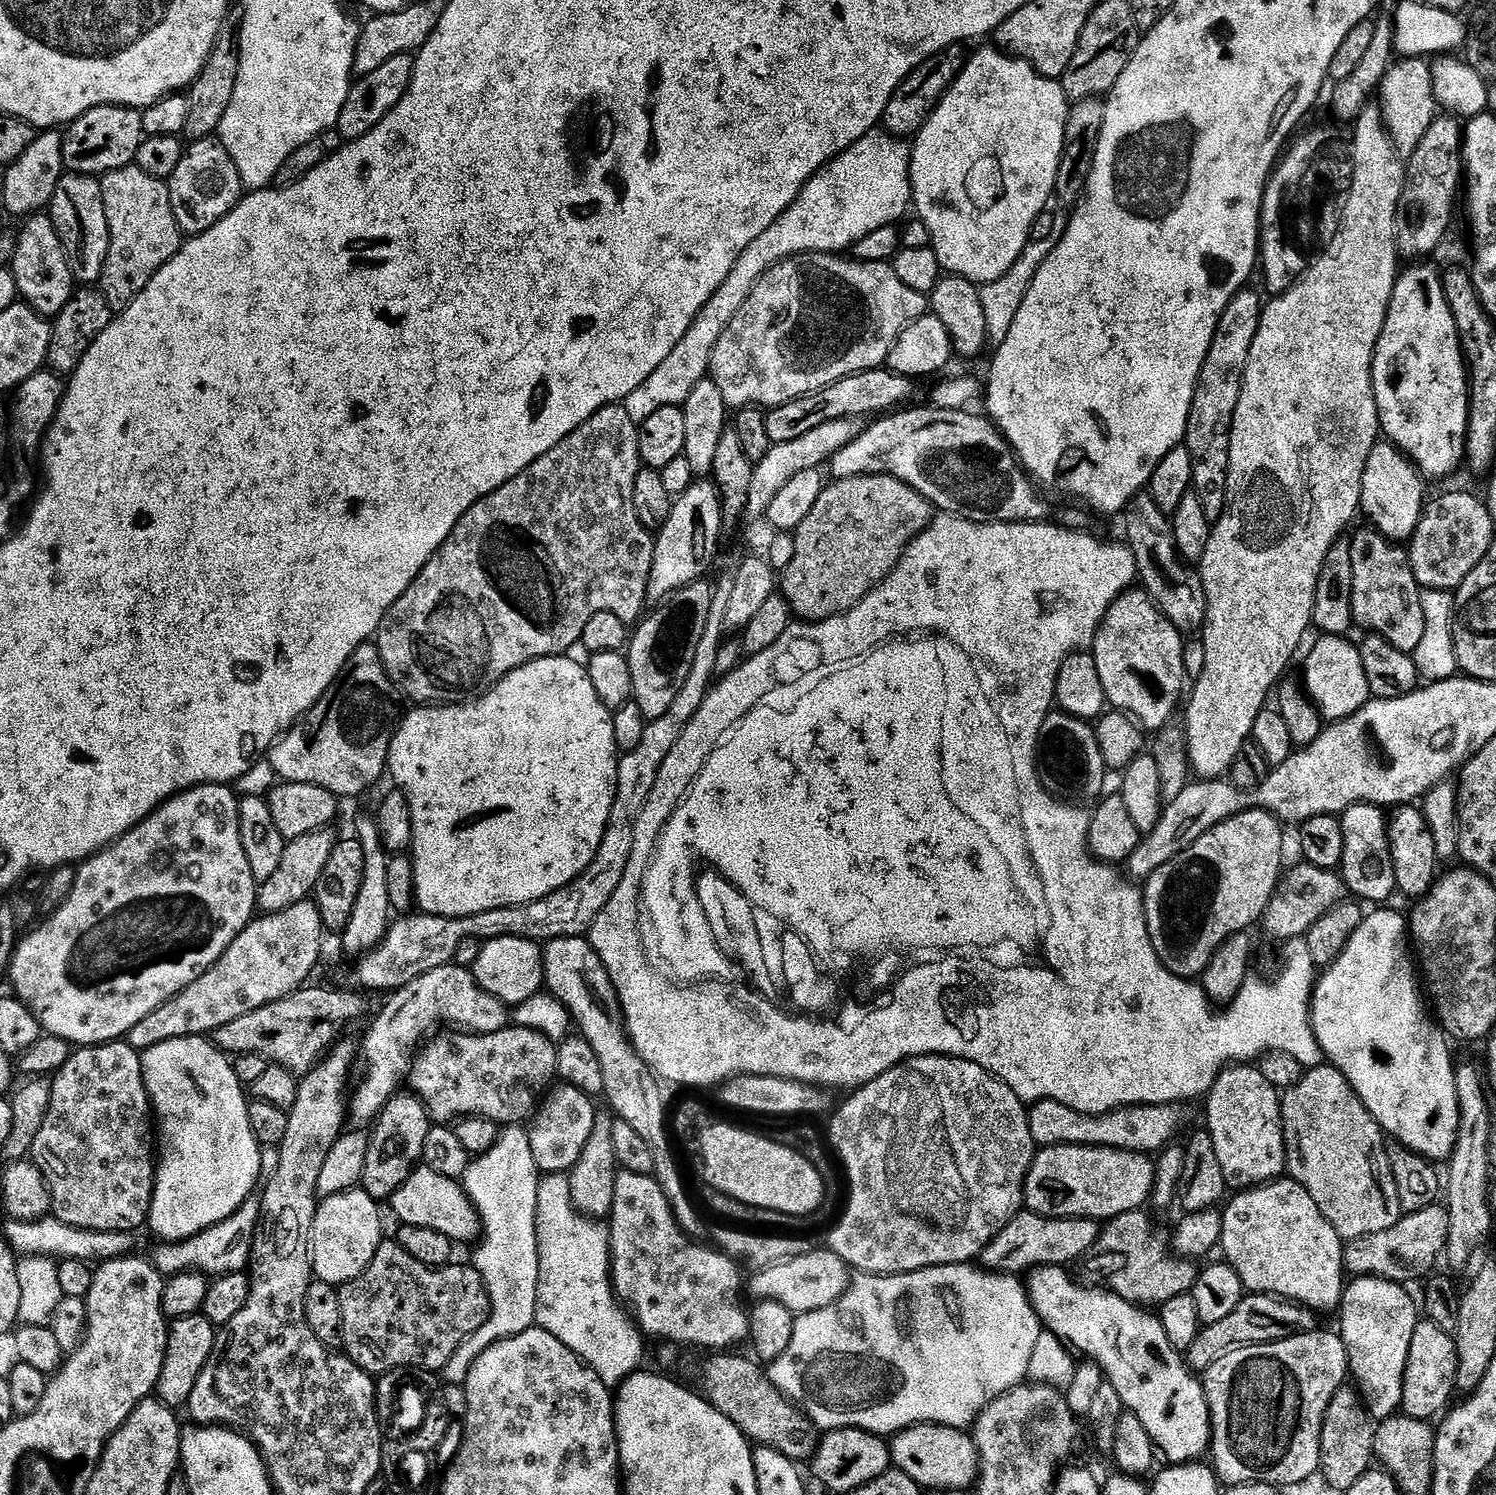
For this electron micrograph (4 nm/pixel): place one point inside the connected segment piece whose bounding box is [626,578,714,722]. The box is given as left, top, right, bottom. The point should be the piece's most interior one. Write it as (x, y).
(661, 653)

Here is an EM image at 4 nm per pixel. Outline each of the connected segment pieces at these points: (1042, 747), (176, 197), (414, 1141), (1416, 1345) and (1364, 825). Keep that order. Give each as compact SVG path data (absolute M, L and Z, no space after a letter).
M1053 710L1048 713L1048 717L1044 720L1044 732L1047 739L1049 736L1050 739L1056 740L1053 744L1041 743L1038 748L1038 756L1042 761L1042 783L1044 787L1061 801L1071 802L1076 806L1088 806L1088 803L1091 805L1093 802L1099 801L1105 791L1103 788L1106 769L1102 750L1098 746L1095 731L1090 727L1089 721L1079 720L1078 717L1072 716L1069 712Z
M216 138L191 141L184 149L182 162L178 162L178 170L174 170L166 183L174 218L181 233L189 237L210 230L219 220L226 218L226 214L236 209L246 192L238 166L234 166L234 158L230 158L226 146Z
M397 1094L374 1121L368 1139L364 1173L360 1176L362 1190L377 1202L391 1201L392 1195L410 1178L424 1155L426 1134L434 1127L427 1106L411 1094Z
M1427 1318L1421 1319L1414 1330L1414 1338L1410 1338L1410 1354L1406 1358L1406 1374L1402 1382L1403 1415L1414 1418L1415 1420L1426 1421L1431 1421L1433 1419L1432 1416L1437 1415L1436 1417L1439 1417L1441 1413L1453 1403L1451 1400L1456 1392L1457 1374L1458 1350L1456 1349L1456 1341L1453 1333L1447 1332L1446 1329L1439 1328L1438 1325L1432 1324Z
M1351 804L1339 817L1342 826L1342 879L1345 889L1357 901L1369 900L1380 906L1397 895L1392 851L1388 841L1388 816L1383 807L1374 804Z

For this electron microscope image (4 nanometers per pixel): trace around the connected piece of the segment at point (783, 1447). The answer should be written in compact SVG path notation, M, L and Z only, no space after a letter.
M736 1354L705 1355L708 1357L700 1364L700 1395L726 1414L726 1418L730 1418L730 1422L734 1422L753 1445L781 1452L795 1462L811 1461L822 1443L821 1429L772 1385L767 1371L755 1359L732 1355Z

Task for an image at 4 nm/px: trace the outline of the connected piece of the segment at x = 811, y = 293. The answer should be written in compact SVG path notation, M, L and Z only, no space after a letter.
M804 252L800 256L791 256L781 264L775 264L765 276L761 276L756 281L750 298L746 298L742 310L738 310L738 314L730 322L730 326L726 326L712 355L710 379L722 390L724 403L728 405L729 409L757 407L761 410L771 410L791 400L808 396L811 392L821 392L826 386L847 376L857 376L860 372L868 372L872 368L887 365L890 350L894 350L898 338L908 329L908 325L929 315L929 297L918 290L910 290L910 286L906 286L906 282L902 282L902 278L898 278L898 274L894 274L891 263L879 264L865 260L859 261L855 258L843 260L844 258L843 255L827 252Z

